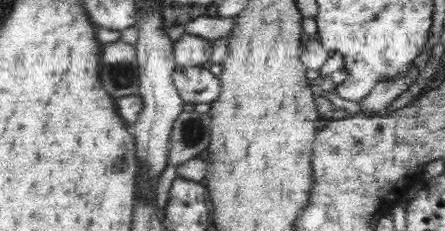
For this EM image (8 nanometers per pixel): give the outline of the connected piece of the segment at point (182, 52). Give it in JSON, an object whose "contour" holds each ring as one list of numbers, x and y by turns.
{"contour":[[184,34,173,44,173,58,175,64,183,67,197,66,211,60,215,54,214,42,199,36]]}

